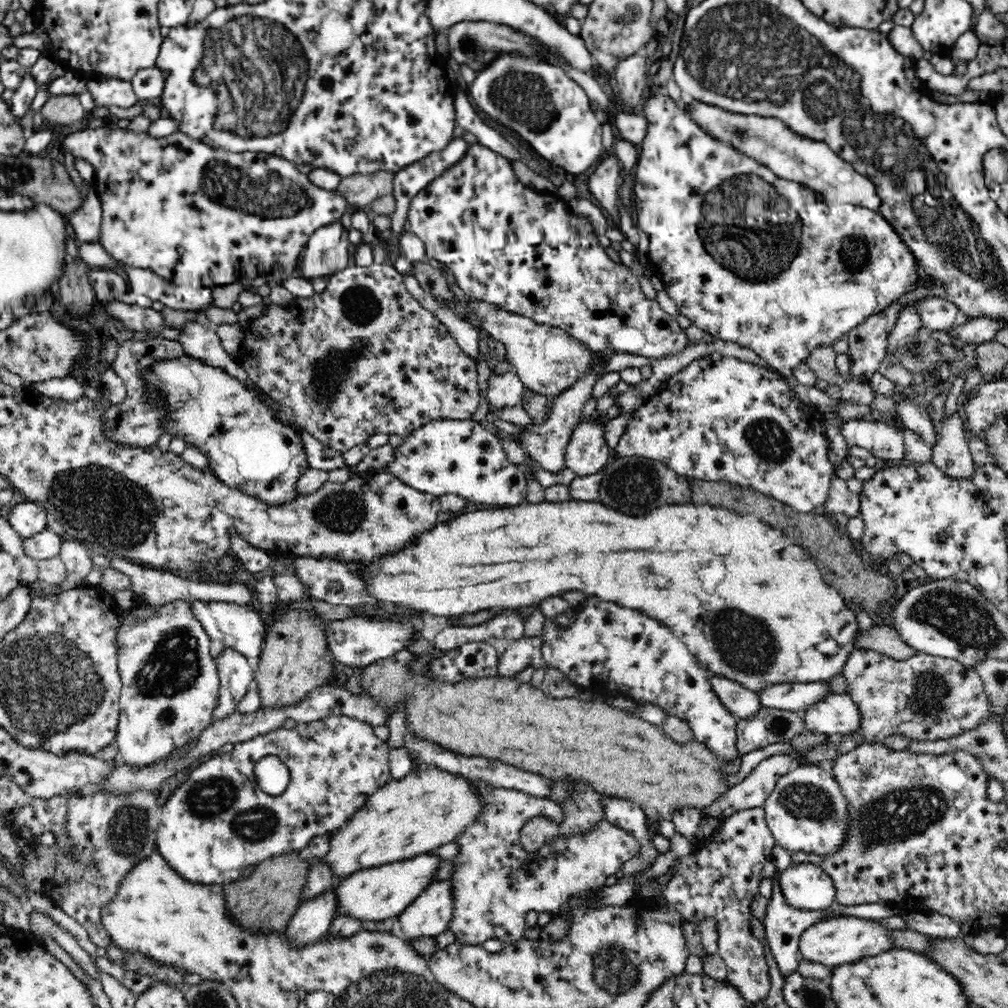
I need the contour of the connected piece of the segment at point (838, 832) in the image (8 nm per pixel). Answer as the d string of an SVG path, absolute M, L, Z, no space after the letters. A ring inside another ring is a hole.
M810 765L796 766L778 778L762 806L764 818L775 842L788 852L826 855L842 841L846 821L846 799L830 769Z

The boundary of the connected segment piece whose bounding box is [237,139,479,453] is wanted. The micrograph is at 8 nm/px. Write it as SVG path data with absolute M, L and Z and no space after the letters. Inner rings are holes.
M456 139L452 144L445 148L440 154L434 155L418 164L412 164L409 167L402 168L402 171L393 176L392 182L392 198L395 202L395 211L391 214L391 230L383 237L384 246L386 246L386 260L382 264L378 264L380 268L368 268L364 265L350 266L350 268L342 269L334 273L327 281L326 290L322 294L314 293L310 297L310 304L301 303L302 308L294 308L287 310L285 306L268 305L264 314L255 319L249 320L242 327L242 342L238 346L238 360L242 368L246 370L248 378L260 388L263 394L270 396L279 404L281 412L285 413L285 418L289 422L298 427L300 430L306 430L310 436L314 436L316 440L320 440L324 446L339 450L341 453L358 446L358 444L367 444L368 438L374 434L398 434L402 438L407 439L413 432L420 430L425 424L433 423L440 420L464 420L468 419L472 413L476 411L479 401L478 395L478 372L476 371L476 363L471 361L464 355L462 349L456 343L455 338L449 333L449 328L444 324L432 311L424 308L404 286L402 282L402 274L397 269L398 262L405 259L404 248L402 248L402 236L408 231L408 217L410 205L413 198L424 188L429 182L440 178L441 174L447 169L468 156L468 151L474 145L467 144L463 139Z

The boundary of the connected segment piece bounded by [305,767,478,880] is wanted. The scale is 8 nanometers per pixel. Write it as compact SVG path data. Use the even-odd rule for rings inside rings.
M434 767L420 775L408 774L404 780L392 779L369 796L346 824L329 834L330 850L324 856L305 854L308 868L316 863L326 865L332 876L340 880L358 871L412 860L439 848L440 844L451 842L478 812L470 787L458 775Z

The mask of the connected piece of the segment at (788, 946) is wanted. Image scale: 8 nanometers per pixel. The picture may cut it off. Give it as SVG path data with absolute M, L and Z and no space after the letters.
M775 873L774 876L772 876L772 896L768 899L763 925L765 926L765 940L768 942L768 948L770 948L772 956L774 956L774 962L776 962L776 966L778 966L778 972L782 975L784 982L793 974L798 973L798 964L800 964L801 960L799 954L799 938L802 932L809 926L834 916L873 920L894 916L894 912L892 912L890 906L883 904L846 905L840 904L836 900L834 900L832 904L828 904L826 908L818 908L818 910L815 911L810 908L800 908L788 902L779 879L779 873Z

